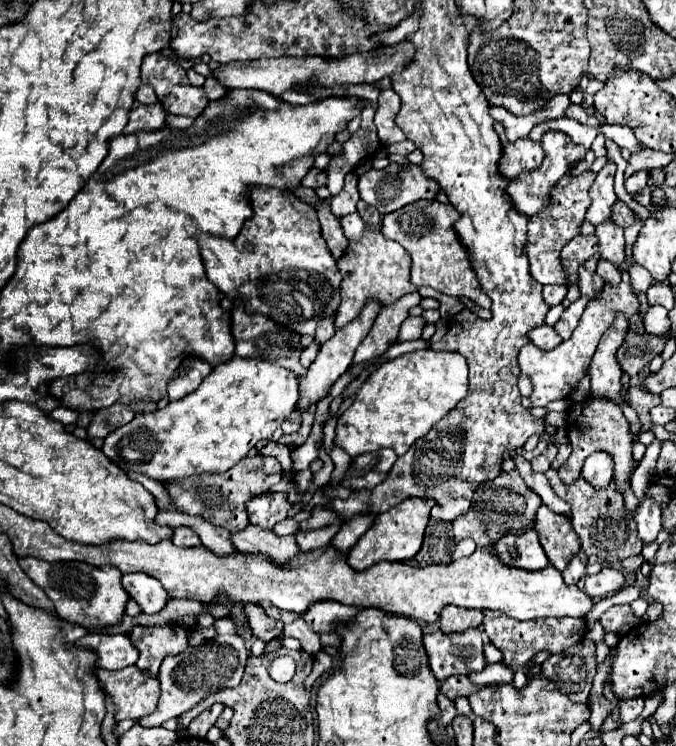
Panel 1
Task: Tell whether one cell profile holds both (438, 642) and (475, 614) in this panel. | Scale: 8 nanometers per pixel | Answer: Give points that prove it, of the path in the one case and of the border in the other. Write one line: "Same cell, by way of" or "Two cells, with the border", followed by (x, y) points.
Two cells, with the border (437, 628), (443, 631), (443, 633), (448, 634), (464, 633), (465, 631), (468, 631), (472, 628), (481, 628)

